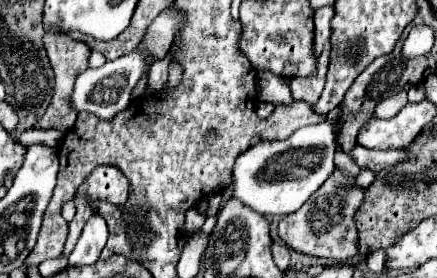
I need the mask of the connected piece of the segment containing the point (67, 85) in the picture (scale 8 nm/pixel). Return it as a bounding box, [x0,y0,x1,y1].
[36,32,90,133]

